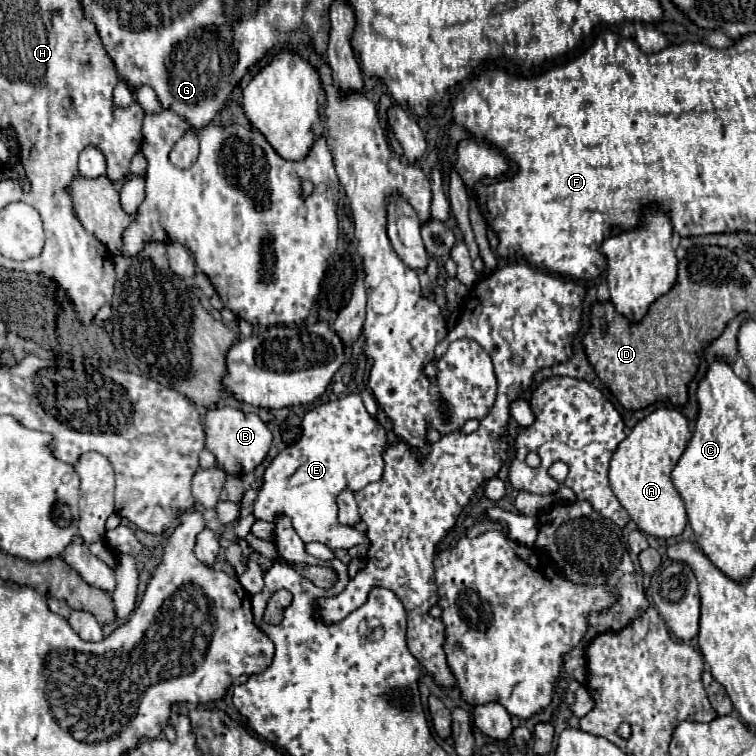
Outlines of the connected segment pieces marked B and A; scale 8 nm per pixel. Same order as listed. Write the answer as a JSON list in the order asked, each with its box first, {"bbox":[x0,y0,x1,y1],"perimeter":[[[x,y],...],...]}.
[{"bbox":[206,405,272,475],"perimeter":[[[222,405],[206,413],[206,447],[216,457],[216,467],[228,475],[250,475],[266,459],[272,445],[272,433],[256,413],[244,413],[242,409]]]},{"bbox":[610,407,692,539],"perimeter":[[[662,407],[642,419],[612,455],[610,487],[630,519],[646,535],[668,539],[680,535],[686,527],[684,501],[672,483],[672,469],[686,451],[690,439],[692,431],[686,417],[676,409]]]}]

